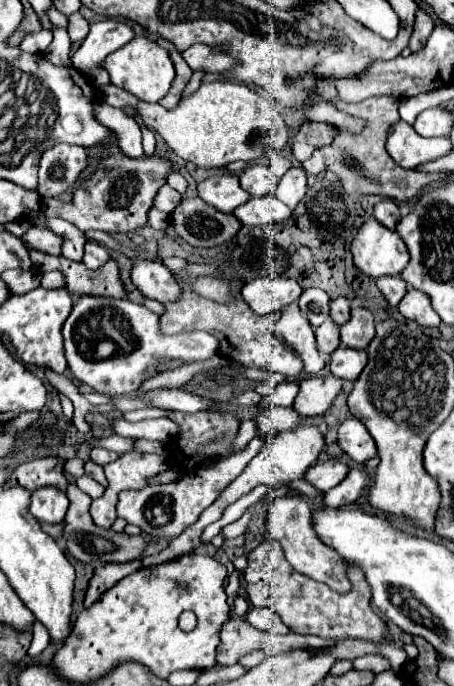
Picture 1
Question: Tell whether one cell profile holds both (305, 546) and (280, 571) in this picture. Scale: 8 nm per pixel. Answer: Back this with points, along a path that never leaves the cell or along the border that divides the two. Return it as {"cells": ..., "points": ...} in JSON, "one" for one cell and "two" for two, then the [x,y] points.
{"cells":"two","points":[[267,535],[280,542],[286,559],[296,571],[316,581],[326,583],[326,585],[338,591]]}

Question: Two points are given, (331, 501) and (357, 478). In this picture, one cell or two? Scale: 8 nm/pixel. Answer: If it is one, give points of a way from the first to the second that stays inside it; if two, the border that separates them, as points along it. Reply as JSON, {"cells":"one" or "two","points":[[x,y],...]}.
{"cells":"one","points":[[345,487]]}

